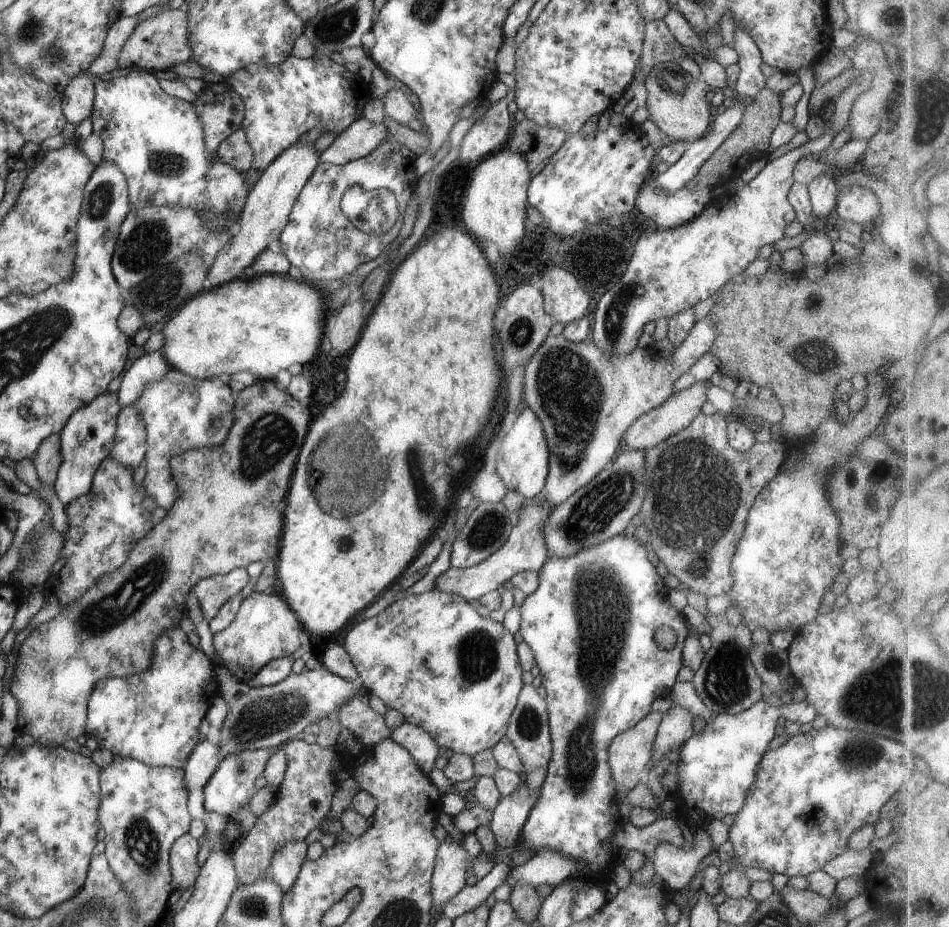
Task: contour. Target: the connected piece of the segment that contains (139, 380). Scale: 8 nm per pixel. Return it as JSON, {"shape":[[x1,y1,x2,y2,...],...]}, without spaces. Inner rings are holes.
{"shape":[[162,349,146,353,126,370,117,390,121,408,135,403,149,383,159,383,174,368]]}

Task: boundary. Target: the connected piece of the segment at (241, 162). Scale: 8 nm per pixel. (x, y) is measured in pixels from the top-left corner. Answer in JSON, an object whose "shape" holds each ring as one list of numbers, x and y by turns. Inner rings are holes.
{"shape":[[240,128,235,130,228,138,225,138,217,148,215,156,237,171,243,174,247,173,251,169,254,157,245,130]]}

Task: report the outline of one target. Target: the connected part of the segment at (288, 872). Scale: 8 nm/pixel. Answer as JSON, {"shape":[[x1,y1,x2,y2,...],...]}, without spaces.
{"shape":[[304,841,284,843,272,855,268,874,275,878,284,892,294,884,301,866,306,861,307,846]]}

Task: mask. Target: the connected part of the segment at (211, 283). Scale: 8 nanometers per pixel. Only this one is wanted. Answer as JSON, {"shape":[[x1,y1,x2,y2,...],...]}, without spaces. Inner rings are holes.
{"shape":[[303,137,284,149,282,154,262,172,260,178,253,182,251,191,245,198,246,202,238,224,233,231,232,246,227,254,216,257,213,264,208,266,206,280,203,282,204,291,244,276,242,271,248,268,264,249,277,245,279,234,288,224,300,191,320,162,320,155,315,146,307,144]]}

